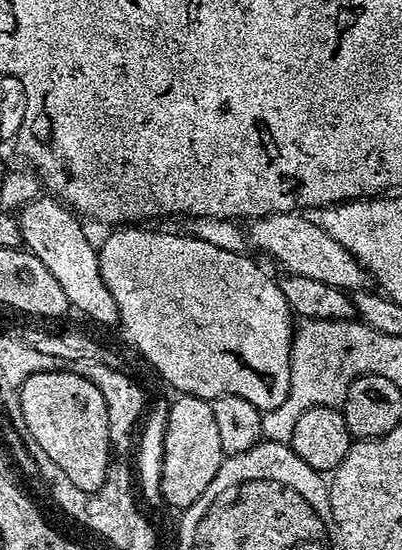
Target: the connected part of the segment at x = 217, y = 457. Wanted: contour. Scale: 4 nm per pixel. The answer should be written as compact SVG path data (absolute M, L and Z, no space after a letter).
M201 397L175 398L168 406L165 425L165 451L162 461L161 493L165 506L173 505L177 511L189 509L210 487L225 459L222 443L218 440L218 426L214 424L212 402Z

